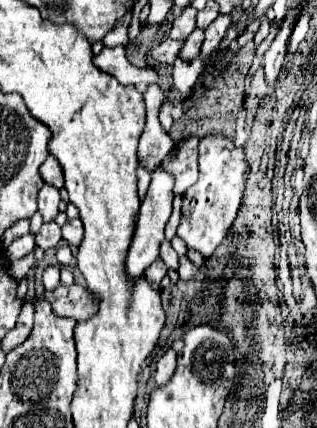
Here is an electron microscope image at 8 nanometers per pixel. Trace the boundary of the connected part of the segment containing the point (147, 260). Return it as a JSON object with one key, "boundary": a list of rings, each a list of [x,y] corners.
{"boundary":[[[158,164],[152,172],[152,182],[148,186],[148,192],[146,192],[142,204],[140,204],[140,214],[138,214],[134,240],[130,244],[128,258],[126,258],[126,272],[132,280],[142,276],[144,268],[158,258],[158,248],[160,248],[160,242],[164,240],[164,226],[166,226],[166,222],[172,214],[172,198],[174,198],[172,188],[174,188],[174,176],[170,172],[166,172],[162,168],[162,164]]]}

